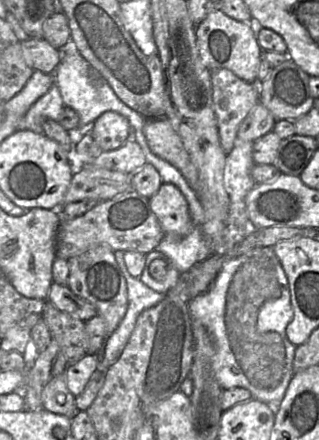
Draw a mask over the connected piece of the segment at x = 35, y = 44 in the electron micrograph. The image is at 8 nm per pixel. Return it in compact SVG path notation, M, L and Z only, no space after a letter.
M44 38L21 41L26 63L35 71L54 74L61 61L61 50L53 47Z

